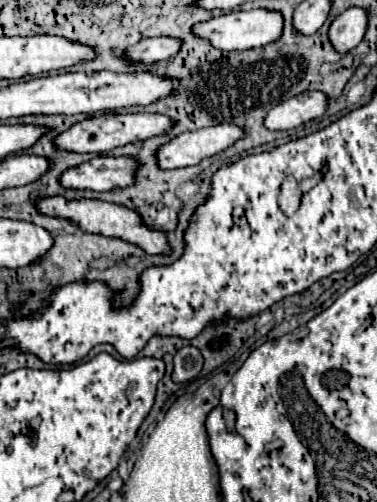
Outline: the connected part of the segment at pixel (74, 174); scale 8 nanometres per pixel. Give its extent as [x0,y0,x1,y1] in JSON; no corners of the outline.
[60,156,136,190]

